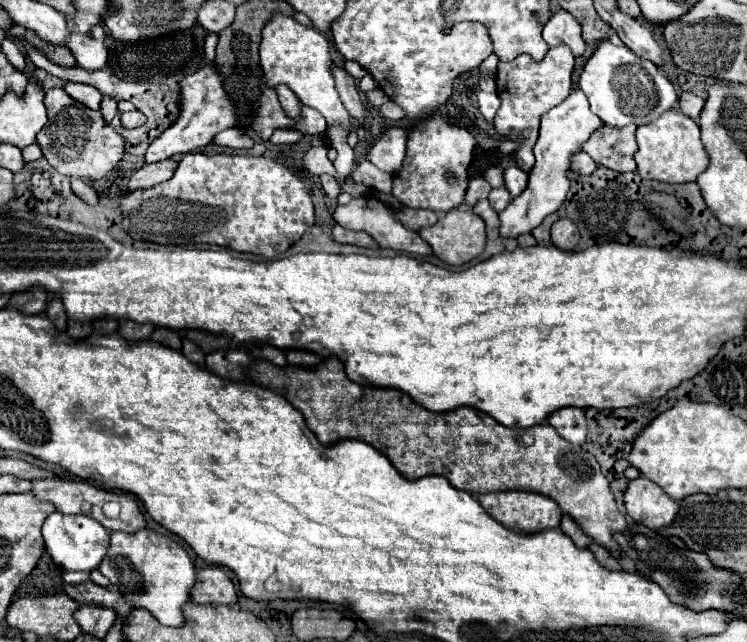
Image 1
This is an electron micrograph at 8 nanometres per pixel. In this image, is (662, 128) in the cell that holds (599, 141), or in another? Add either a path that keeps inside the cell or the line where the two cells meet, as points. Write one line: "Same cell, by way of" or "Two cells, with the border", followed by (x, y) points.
Two cells, with the border (637, 127), (635, 133), (637, 142), (637, 152), (634, 156), (637, 164), (637, 171)

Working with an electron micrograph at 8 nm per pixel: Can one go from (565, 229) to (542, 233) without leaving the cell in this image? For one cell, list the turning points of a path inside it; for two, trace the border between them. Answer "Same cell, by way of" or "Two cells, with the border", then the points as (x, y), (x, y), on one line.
Two cells, with the border (551, 245), (552, 226), (554, 225), (554, 222), (557, 222), (563, 215)

